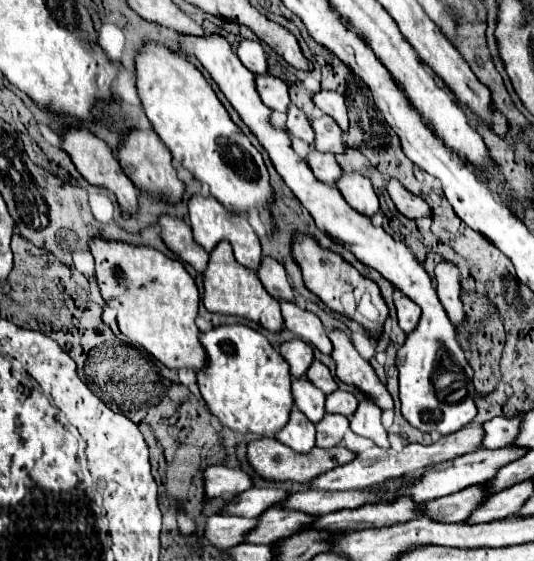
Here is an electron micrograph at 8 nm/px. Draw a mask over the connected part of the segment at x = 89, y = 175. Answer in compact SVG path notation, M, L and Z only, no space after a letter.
M71 129L61 137L61 147L63 151L69 151L69 157L73 159L77 171L95 187L105 187L107 191L111 191L117 197L117 203L121 207L121 213L125 217L135 215L135 211L139 209L139 199L137 199L137 189L133 185L133 181L129 177L123 175L123 169L119 165L119 161L115 159L113 151L109 149L109 145L105 141L101 141L99 137L95 137L91 131L87 129Z

